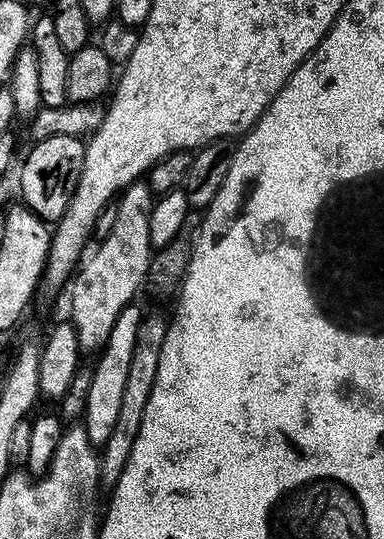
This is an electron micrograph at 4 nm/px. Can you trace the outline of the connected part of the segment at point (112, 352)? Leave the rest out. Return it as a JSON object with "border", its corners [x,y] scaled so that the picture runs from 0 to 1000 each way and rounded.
{"border":[[[344,560],[294,601],[294,612],[284,620],[276,638],[255,655],[258,670],[245,670],[242,705],[234,711],[232,731],[221,746],[214,792],[224,794],[240,824],[266,827],[294,805],[294,790],[305,790],[305,766],[315,763],[315,737],[326,725],[326,707],[336,696],[336,670],[346,664],[346,635],[357,627],[357,612],[367,592],[359,562]]]}

